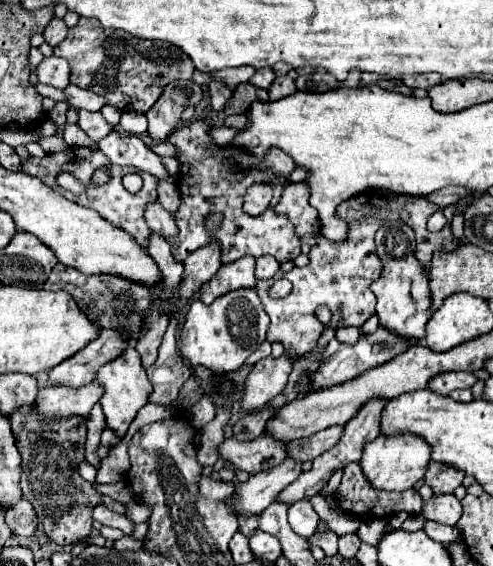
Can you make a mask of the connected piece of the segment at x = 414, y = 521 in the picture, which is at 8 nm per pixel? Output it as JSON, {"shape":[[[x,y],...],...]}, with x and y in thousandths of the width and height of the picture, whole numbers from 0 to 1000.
{"shape":[[[858,910],[830,912],[830,915],[815,926],[813,933],[819,936],[842,940],[860,933],[864,917]]]}

